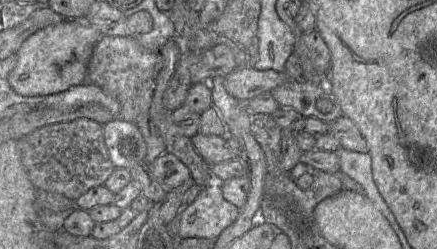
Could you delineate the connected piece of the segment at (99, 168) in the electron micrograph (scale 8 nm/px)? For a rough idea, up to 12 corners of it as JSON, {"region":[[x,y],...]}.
{"region":[[87,118],[17,140],[36,190],[77,200],[115,169]]}

